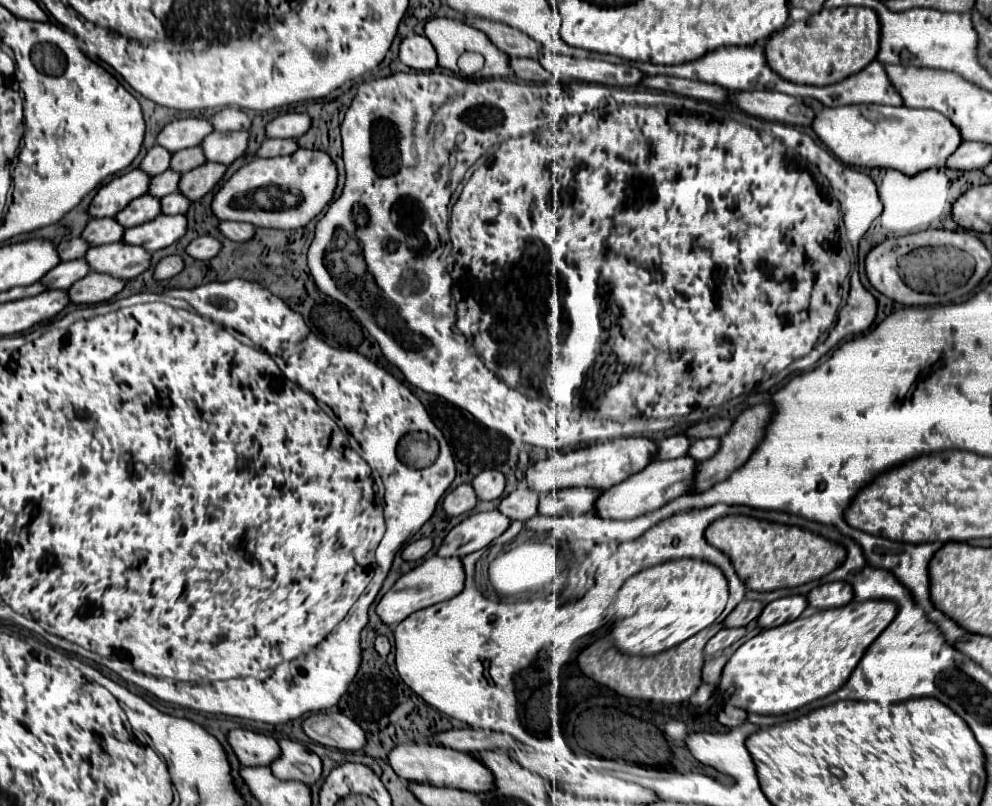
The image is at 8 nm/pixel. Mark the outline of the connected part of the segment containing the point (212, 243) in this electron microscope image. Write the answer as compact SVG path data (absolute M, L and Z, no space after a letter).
M199 236L187 246L187 254L197 258L197 260L211 260L219 254L221 246L223 244L213 236Z

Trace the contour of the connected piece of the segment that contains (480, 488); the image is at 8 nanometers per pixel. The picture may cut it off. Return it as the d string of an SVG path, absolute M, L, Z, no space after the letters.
M483 470L473 478L473 488L479 496L479 500L495 500L503 494L505 488L505 476L499 470Z

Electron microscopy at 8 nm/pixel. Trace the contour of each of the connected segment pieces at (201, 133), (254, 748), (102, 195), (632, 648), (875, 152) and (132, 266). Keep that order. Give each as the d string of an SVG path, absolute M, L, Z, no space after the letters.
M183 118L169 122L161 134L157 136L157 144L171 152L179 152L183 148L199 146L207 134L213 132L211 120L201 118Z
M243 728L229 732L229 744L243 766L271 766L281 756L275 738Z
M139 168L113 178L109 184L99 188L99 192L91 202L89 214L95 218L117 216L135 198L149 192L149 182L151 182L151 176Z
M681 558L681 560L671 560L671 562L645 568L643 572L631 576L619 590L621 618L617 614L613 632L611 632L615 646L625 654L635 654L635 656L651 656L651 654L669 650L681 644L683 640L691 638L699 630L711 626L719 618L719 614L725 610L727 598L729 598L729 582L725 574L715 564L709 564L705 560Z
M855 104L843 108L825 108L815 116L813 130L839 160L853 166L893 168L915 176L929 168L945 166L947 158L963 142L959 128L935 110L911 110L905 106Z
M123 240L91 246L85 254L85 260L95 272L107 272L125 280L143 274L151 266L151 254L145 248L131 246Z

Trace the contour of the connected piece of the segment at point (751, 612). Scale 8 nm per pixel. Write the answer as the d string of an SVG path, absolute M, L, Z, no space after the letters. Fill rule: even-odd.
M743 600L739 606L725 618L727 628L737 628L737 626L747 626L751 620L755 620L763 610L763 602L757 600Z

